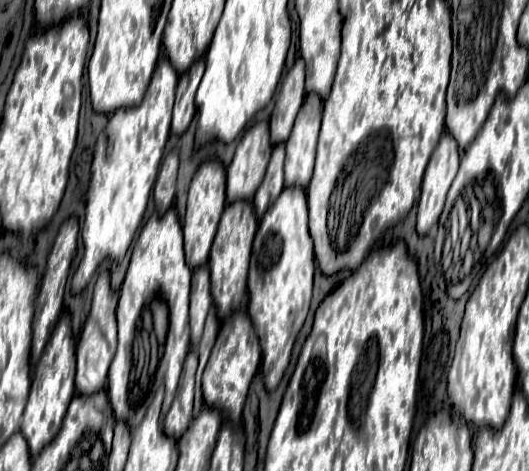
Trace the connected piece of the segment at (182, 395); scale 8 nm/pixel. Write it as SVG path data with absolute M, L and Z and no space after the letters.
M190 350L184 360L184 368L182 368L176 396L172 400L172 406L166 414L166 418L164 418L164 432L172 438L180 438L180 434L188 428L188 422L192 420L196 366L198 366L198 354L194 350Z

